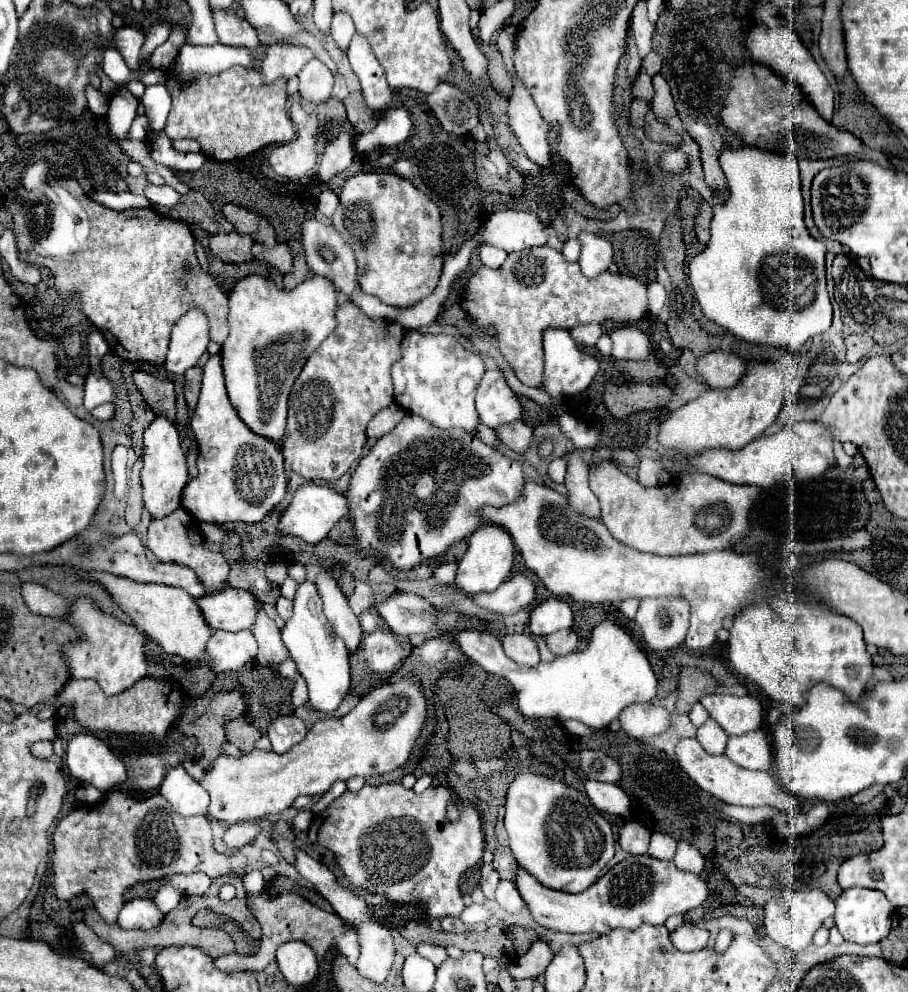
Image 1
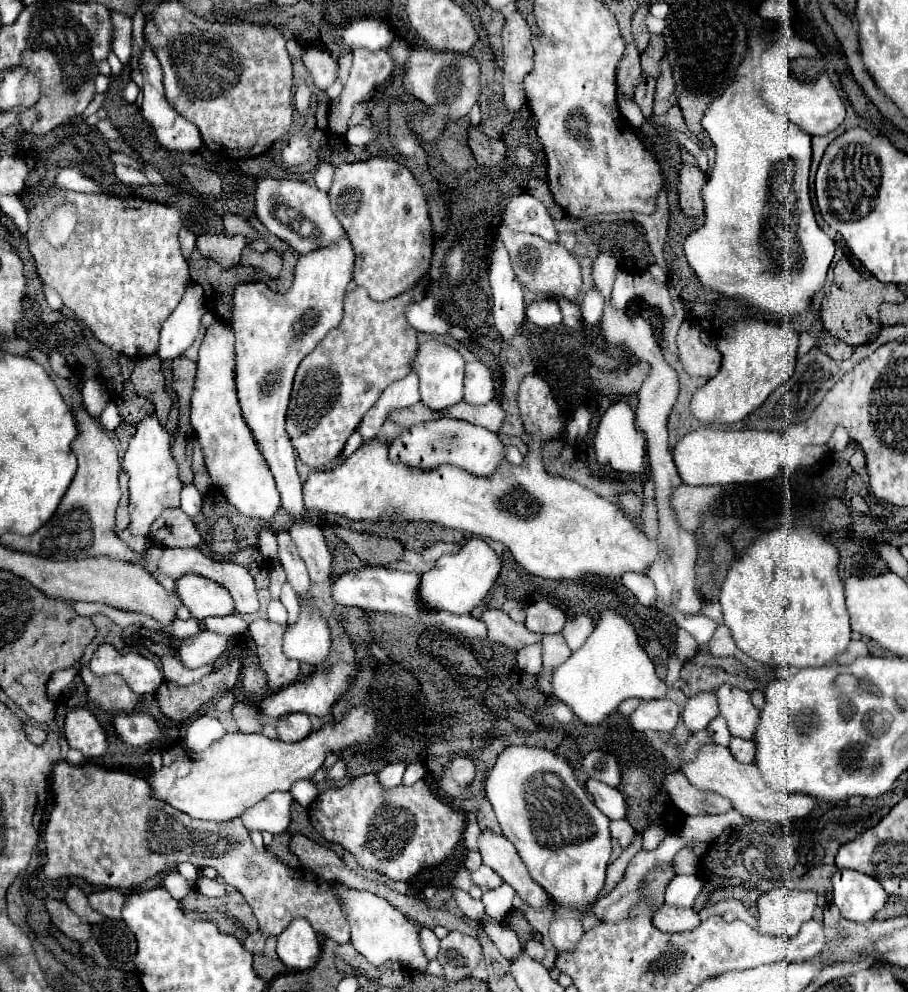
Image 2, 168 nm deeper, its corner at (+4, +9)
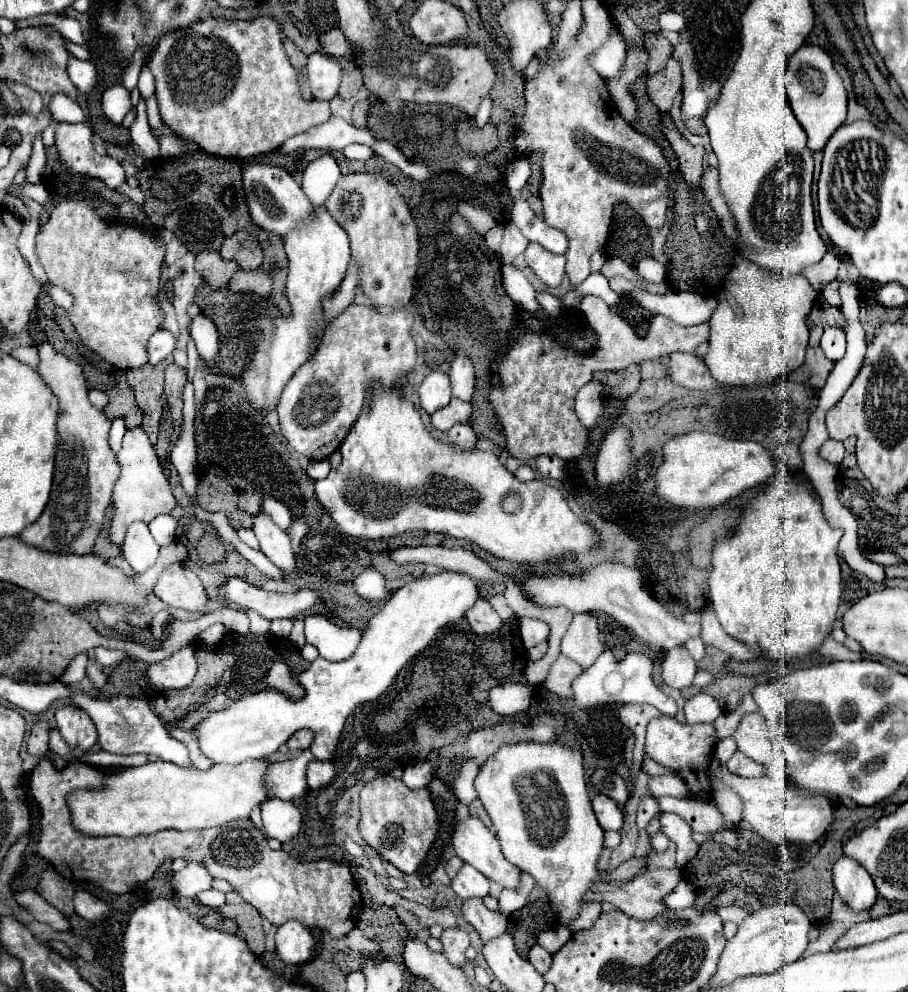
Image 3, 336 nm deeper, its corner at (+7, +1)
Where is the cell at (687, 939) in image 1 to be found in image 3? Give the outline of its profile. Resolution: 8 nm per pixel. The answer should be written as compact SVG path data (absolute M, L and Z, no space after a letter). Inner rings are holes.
M661 868L661 870L647 870L643 876L637 876L633 878L631 882L627 884L621 884L621 886L613 886L613 884L595 884L595 888L591 888L591 896L587 896L587 902L611 902L615 904L621 912L625 912L627 916L635 918L635 920L641 920L641 922L649 922L657 916L661 916L667 906L663 904L663 898L675 888L675 884L681 880L679 872L675 868Z

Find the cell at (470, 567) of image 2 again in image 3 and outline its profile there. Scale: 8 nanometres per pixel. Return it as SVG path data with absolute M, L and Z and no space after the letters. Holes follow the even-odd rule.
M443 570L411 580L399 588L369 620L361 644L351 658L341 662L317 658L305 672L299 674L299 684L303 688L303 696L299 700L291 700L279 690L267 688L239 698L227 710L209 714L209 718L197 726L201 752L213 762L239 764L251 758L271 756L297 730L309 728L315 734L311 744L313 756L321 762L333 760L345 718L359 704L379 698L399 674L403 664L423 652L441 628L465 620L465 612L477 602L477 598L479 586L465 572Z

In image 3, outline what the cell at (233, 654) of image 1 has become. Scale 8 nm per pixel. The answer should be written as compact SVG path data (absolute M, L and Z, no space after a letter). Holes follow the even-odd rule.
M185 646L179 652L165 658L163 662L151 664L147 668L149 684L155 690L185 688L193 682L195 672L197 672L197 656L193 646Z

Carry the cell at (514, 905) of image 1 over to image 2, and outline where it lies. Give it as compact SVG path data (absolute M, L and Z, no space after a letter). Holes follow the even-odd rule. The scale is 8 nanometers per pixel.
M480 866L478 870L474 870L474 872L470 872L470 880L472 880L472 884L476 884L476 886L484 886L484 888L498 888L498 884L502 884L502 878L492 870L492 868L488 868L488 866Z

